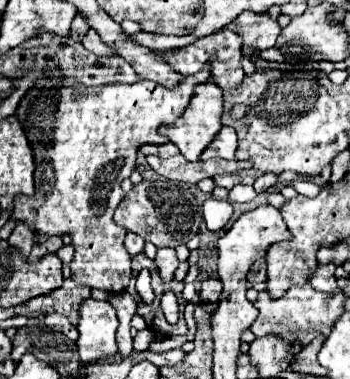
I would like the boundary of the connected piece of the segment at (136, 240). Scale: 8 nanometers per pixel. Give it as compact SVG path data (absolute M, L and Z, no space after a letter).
M130 231L126 235L126 251L130 255L138 255L138 253L142 253L142 249L144 249L144 239L140 235L136 235L136 233Z

